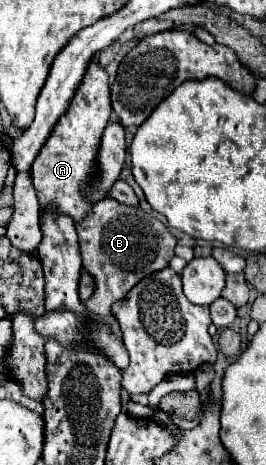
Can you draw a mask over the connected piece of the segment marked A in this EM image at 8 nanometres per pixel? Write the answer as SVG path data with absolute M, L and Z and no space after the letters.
M92 61L80 87L76 89L76 95L72 97L68 111L56 123L52 135L40 149L30 169L42 209L52 207L58 213L70 215L72 221L80 221L84 215L92 211L94 203L86 197L84 187L96 181L96 167L94 167L96 151L100 151L100 135L104 133L104 127L110 121L110 113L112 107L110 107L108 75L96 61Z

